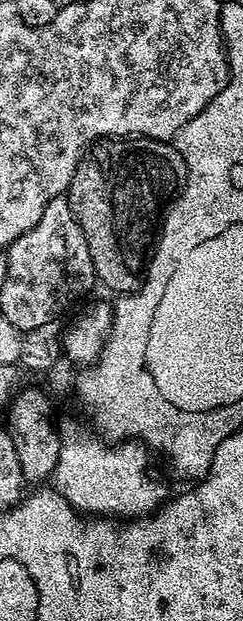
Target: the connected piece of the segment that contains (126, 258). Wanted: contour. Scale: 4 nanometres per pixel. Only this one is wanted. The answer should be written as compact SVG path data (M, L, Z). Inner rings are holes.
M111 137L90 144L78 163L64 198L70 202L74 219L88 241L94 273L99 284L119 296L142 287L148 260L160 234L160 224L171 203L186 186L186 162L173 142L141 137Z

